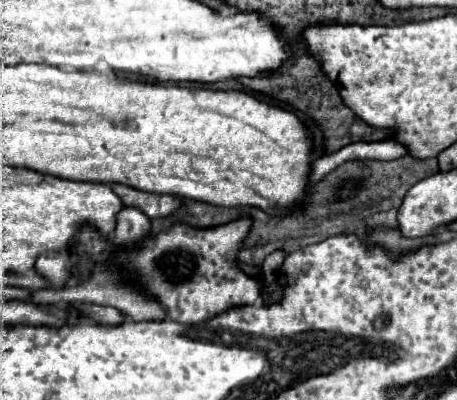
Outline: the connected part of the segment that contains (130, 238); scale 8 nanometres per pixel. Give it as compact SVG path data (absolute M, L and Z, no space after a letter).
M135 207L121 209L121 213L117 213L117 227L113 231L113 243L119 247L129 247L145 239L149 235L149 227L151 227L149 217L145 217L145 213L141 213L139 209Z

